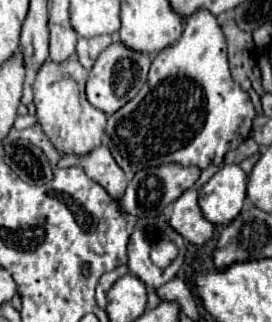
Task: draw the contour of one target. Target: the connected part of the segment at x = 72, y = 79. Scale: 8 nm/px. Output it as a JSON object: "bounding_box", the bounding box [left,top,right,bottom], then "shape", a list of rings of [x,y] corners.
{"bounding_box":[35,57,107,155],"shape":[[[77,57],[67,59],[65,63],[47,61],[35,77],[35,107],[37,107],[37,123],[43,127],[43,133],[49,141],[65,155],[87,155],[101,145],[101,137],[105,133],[107,115],[89,105],[85,99],[85,81],[87,71],[81,67]]]}

